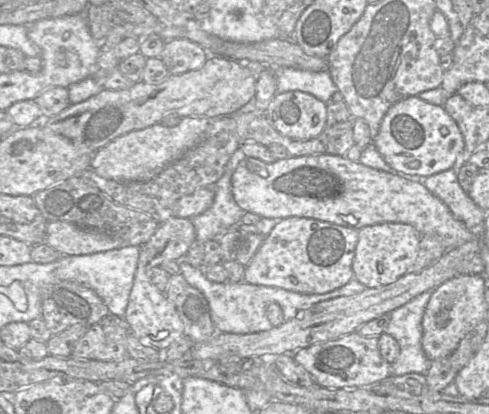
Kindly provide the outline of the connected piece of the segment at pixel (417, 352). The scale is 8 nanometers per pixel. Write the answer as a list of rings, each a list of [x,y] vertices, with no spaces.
[[[432,291],[423,292],[389,314],[390,320],[385,334],[392,336],[400,346],[400,354],[391,364],[391,376],[402,376],[409,373],[426,374],[429,368],[430,361],[422,349],[422,318],[431,293]]]

